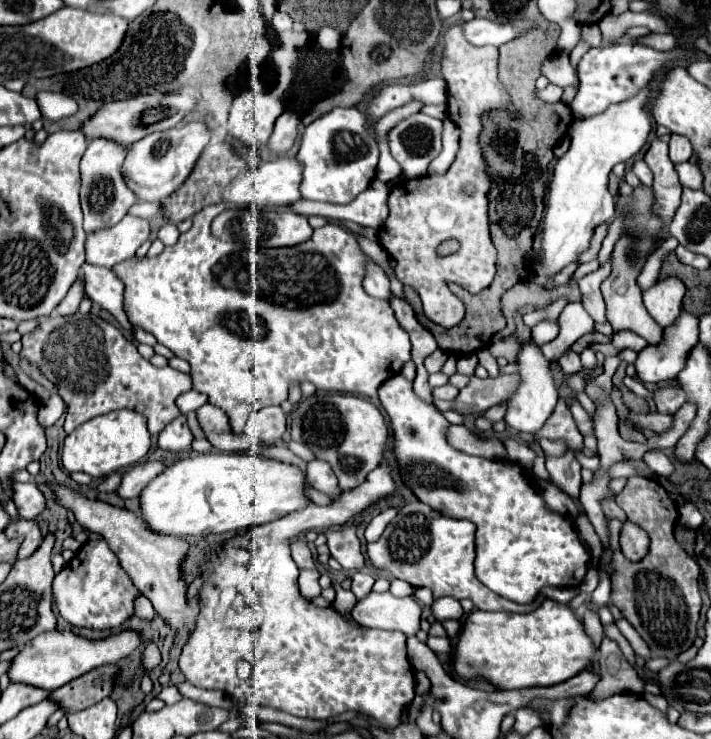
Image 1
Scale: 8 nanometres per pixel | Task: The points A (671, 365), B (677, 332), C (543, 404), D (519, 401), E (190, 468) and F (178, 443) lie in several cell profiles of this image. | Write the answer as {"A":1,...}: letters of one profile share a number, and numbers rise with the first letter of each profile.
{"A":1,"B":1,"C":2,"D":2,"E":3,"F":4}

